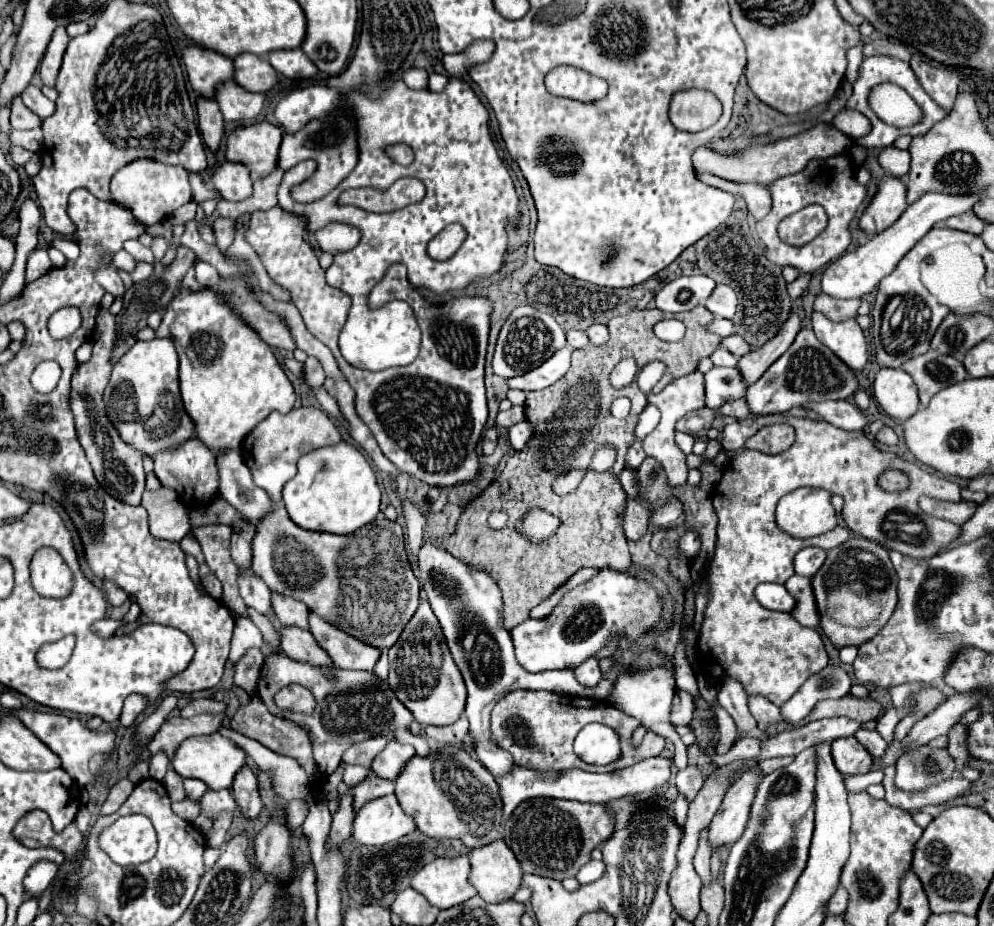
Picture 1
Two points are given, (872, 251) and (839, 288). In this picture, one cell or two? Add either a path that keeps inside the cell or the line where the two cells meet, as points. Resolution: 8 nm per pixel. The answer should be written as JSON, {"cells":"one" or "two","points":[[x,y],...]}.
{"cells":"one","points":[[857,271]]}

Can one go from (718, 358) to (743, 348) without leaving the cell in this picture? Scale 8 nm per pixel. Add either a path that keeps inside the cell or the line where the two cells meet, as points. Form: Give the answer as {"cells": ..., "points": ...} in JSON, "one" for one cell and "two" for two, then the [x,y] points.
{"cells":"two","points":[[720,346],[732,352],[732,354],[734,354],[734,356],[736,356],[736,358],[739,359]]}

